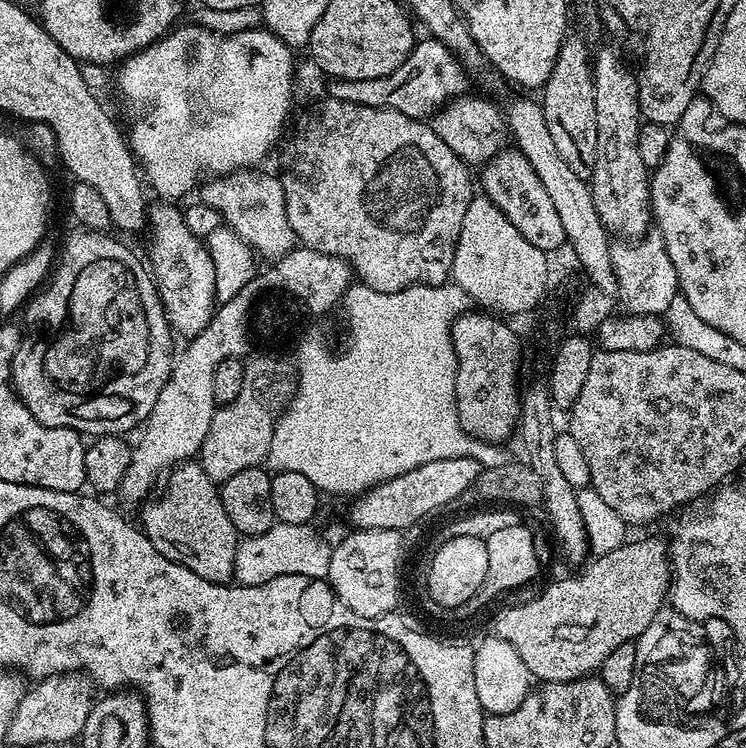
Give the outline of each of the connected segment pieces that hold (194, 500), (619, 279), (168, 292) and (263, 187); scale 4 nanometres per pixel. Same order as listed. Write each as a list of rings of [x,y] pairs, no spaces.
[[[185,462],[172,469],[167,484],[164,496],[157,495],[143,505],[139,523],[144,535],[163,556],[186,566],[198,578],[228,584],[234,576],[238,533],[222,506],[217,481],[210,479],[199,463]]]
[[[650,230],[639,240],[613,243],[611,249],[618,299],[632,311],[629,313],[633,317],[664,313],[680,292],[680,279],[674,270],[674,262],[670,262],[664,235],[658,230]]]
[[[156,202],[147,209],[146,224],[152,227],[152,245],[148,248],[148,256],[152,259],[152,272],[156,275],[156,288],[160,301],[164,303],[164,313],[168,315],[168,325],[173,333],[194,338],[212,321],[212,314],[218,307],[216,299],[216,279],[214,278],[214,262],[208,253],[208,245],[201,237],[190,230],[185,213],[175,208],[172,202]]]
[[[248,170],[239,174],[228,174],[223,179],[216,178],[205,190],[203,199],[211,204],[219,213],[224,212],[227,227],[233,230],[248,243],[257,257],[283,257],[294,247],[292,227],[286,216],[286,198],[279,179],[273,176],[251,176]]]

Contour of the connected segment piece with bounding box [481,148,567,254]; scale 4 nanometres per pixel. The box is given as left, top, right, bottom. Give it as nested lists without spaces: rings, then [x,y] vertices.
[[[514,148],[502,150],[485,164],[482,171],[483,193],[492,204],[502,210],[511,225],[531,245],[542,249],[545,254],[550,254],[552,250],[567,243],[562,222],[546,188],[542,186],[530,162],[521,152]]]

